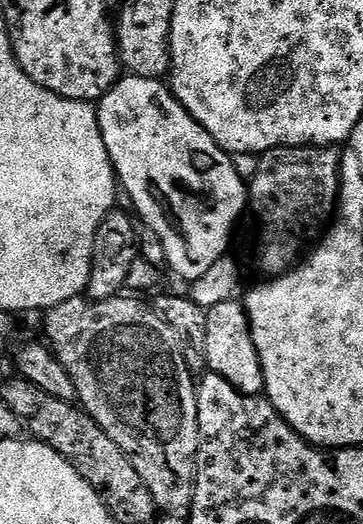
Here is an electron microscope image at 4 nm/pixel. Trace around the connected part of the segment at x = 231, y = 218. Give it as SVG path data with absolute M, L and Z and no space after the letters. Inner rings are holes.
M125 74L99 99L96 116L119 186L128 190L136 206L135 214L144 218L143 226L158 233L166 267L174 274L181 275L185 281L202 277L202 273L207 273L213 267L214 261L229 254L232 230L240 214L246 211L248 187L238 173L233 156L222 150L214 137L210 137L210 133L206 133L206 129L202 129L202 125L190 117L188 110L173 95L171 86L159 79Z

